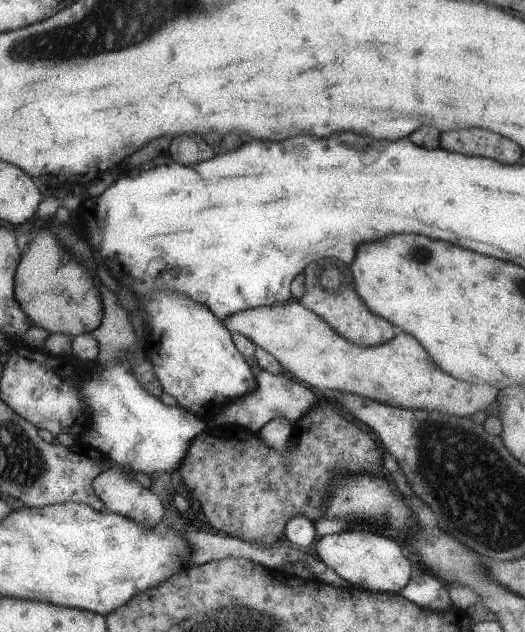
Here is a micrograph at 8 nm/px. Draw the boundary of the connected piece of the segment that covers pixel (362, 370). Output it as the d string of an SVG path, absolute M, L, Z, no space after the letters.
M295 299L288 303L262 306L253 310L242 310L222 323L228 330L247 337L256 347L265 349L281 365L283 371L301 383L307 383L315 389L331 389L339 393L356 394L366 399L383 403L388 407L405 410L422 410L425 412L438 412L451 416L469 418L473 413L485 410L495 399L497 389L491 385L471 385L465 381L457 381L453 376L443 372L434 360L427 355L427 351L405 331L397 333L394 338L375 346L362 346L355 344L336 332L321 316L316 315L309 308L305 308Z

